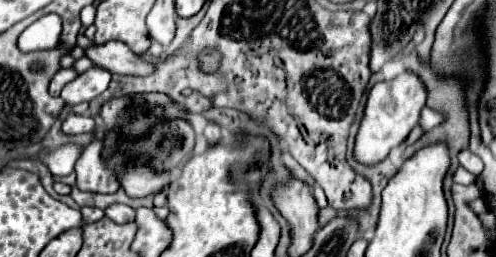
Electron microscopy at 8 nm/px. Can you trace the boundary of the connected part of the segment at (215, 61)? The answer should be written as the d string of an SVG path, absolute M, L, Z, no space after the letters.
M213 50L203 52L203 54L199 56L199 60L201 60L201 68L203 68L203 70L207 70L207 72L217 70L217 66L219 66L219 54L217 54L217 52L213 52Z

